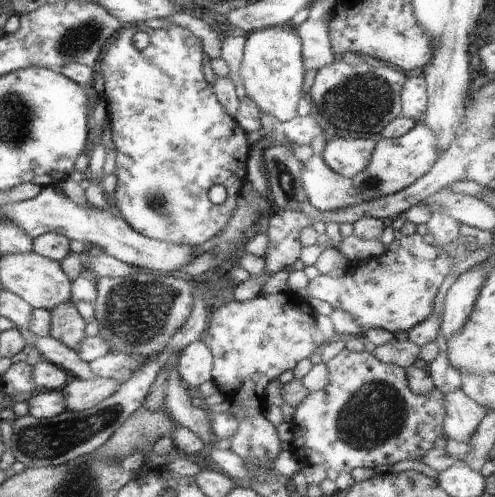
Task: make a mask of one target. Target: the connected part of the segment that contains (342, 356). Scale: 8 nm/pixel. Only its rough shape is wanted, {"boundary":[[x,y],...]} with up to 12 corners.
{"boundary":[[344,348],[296,407],[289,449],[352,472],[422,460],[443,393]]}

